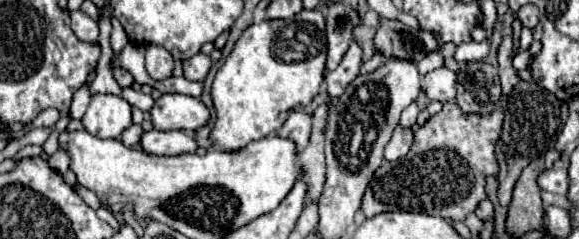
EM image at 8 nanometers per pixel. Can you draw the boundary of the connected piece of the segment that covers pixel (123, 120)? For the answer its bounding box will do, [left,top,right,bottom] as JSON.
[83,95,131,139]

